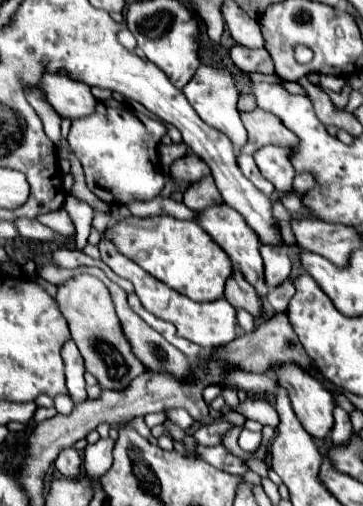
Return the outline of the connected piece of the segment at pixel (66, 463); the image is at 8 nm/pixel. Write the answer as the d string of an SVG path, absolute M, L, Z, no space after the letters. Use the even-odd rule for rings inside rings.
M67 447L59 453L55 467L59 469L59 473L63 477L77 477L81 471L81 457L77 455L77 451L73 447Z

